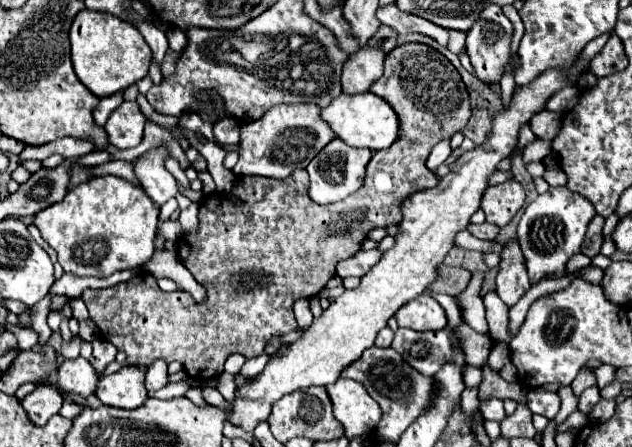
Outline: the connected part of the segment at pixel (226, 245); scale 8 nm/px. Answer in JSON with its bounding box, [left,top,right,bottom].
[80,43,470,383]

